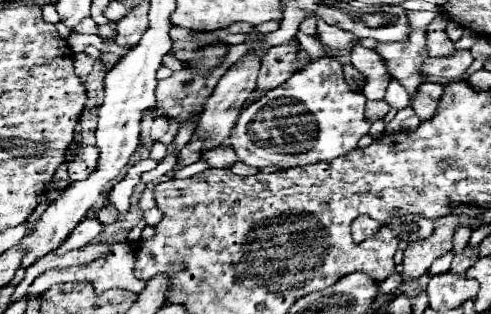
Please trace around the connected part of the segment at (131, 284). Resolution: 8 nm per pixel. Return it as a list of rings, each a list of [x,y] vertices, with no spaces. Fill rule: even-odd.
[[[119,242],[119,244],[113,244],[111,252],[105,254],[103,258],[97,258],[85,266],[71,266],[67,270],[49,270],[49,272],[43,272],[39,274],[33,284],[29,286],[29,296],[33,294],[39,294],[39,292],[45,292],[47,288],[51,288],[53,284],[59,284],[59,282],[79,282],[83,278],[87,278],[89,282],[95,282],[97,290],[107,290],[107,288],[127,288],[131,290],[133,294],[137,294],[139,290],[143,290],[143,280],[139,280],[135,276],[135,252],[133,252],[133,246],[127,244],[127,242]]]

